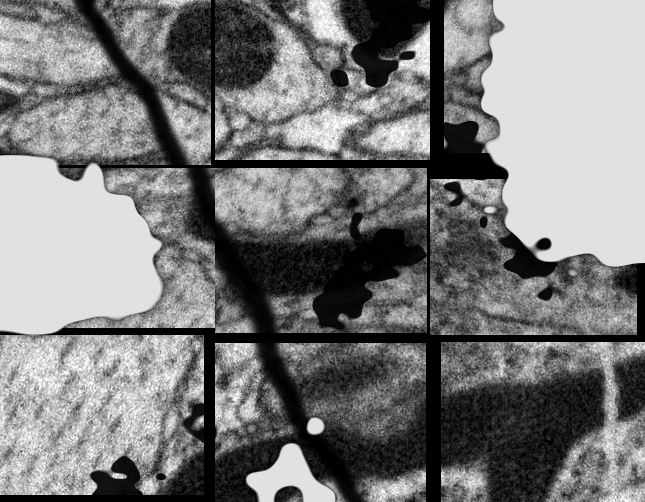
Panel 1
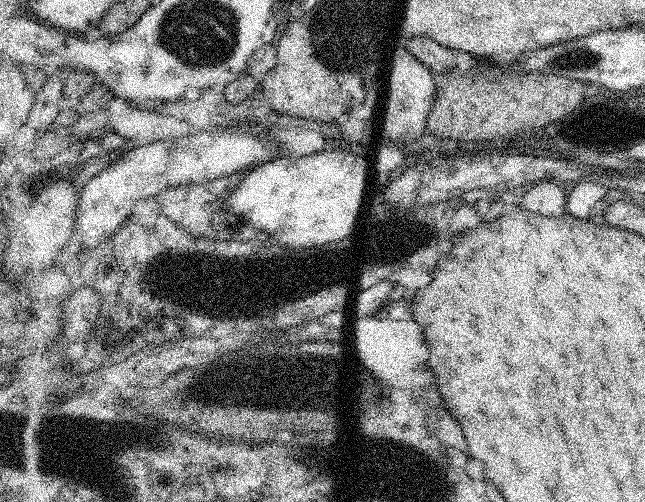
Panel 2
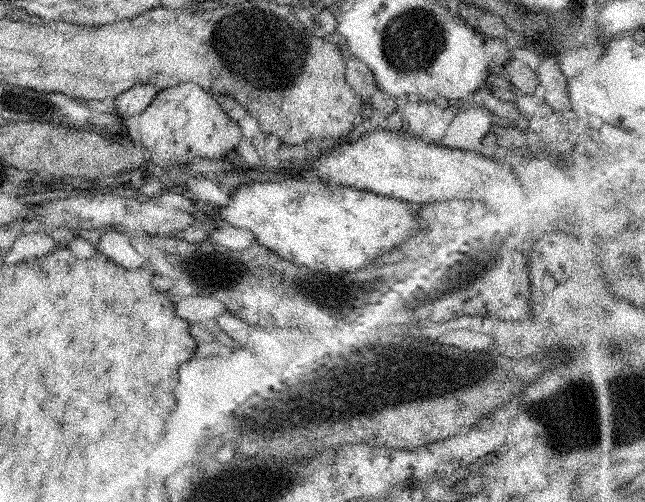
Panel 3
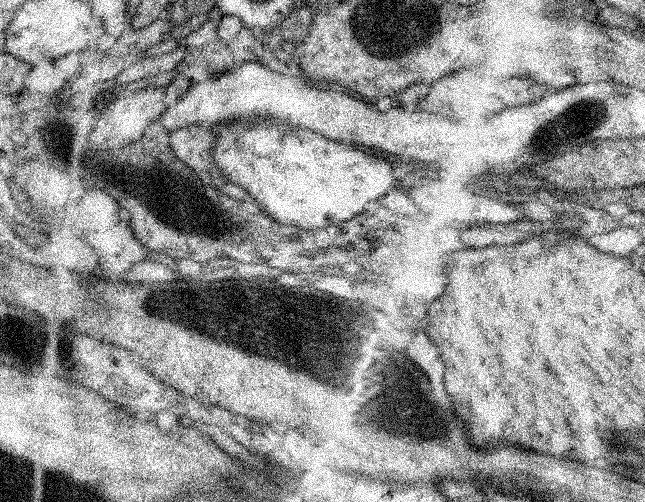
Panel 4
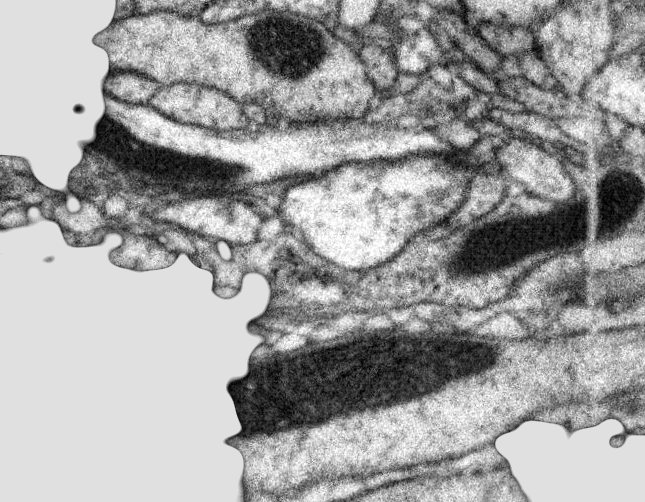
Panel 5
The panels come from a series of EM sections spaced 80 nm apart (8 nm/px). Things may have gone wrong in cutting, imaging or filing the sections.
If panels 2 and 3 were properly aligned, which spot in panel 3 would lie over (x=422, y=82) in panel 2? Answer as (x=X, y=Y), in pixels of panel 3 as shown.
(x=146, y=125)

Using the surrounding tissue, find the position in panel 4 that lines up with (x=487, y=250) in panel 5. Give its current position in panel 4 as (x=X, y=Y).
(x=170, y=199)

